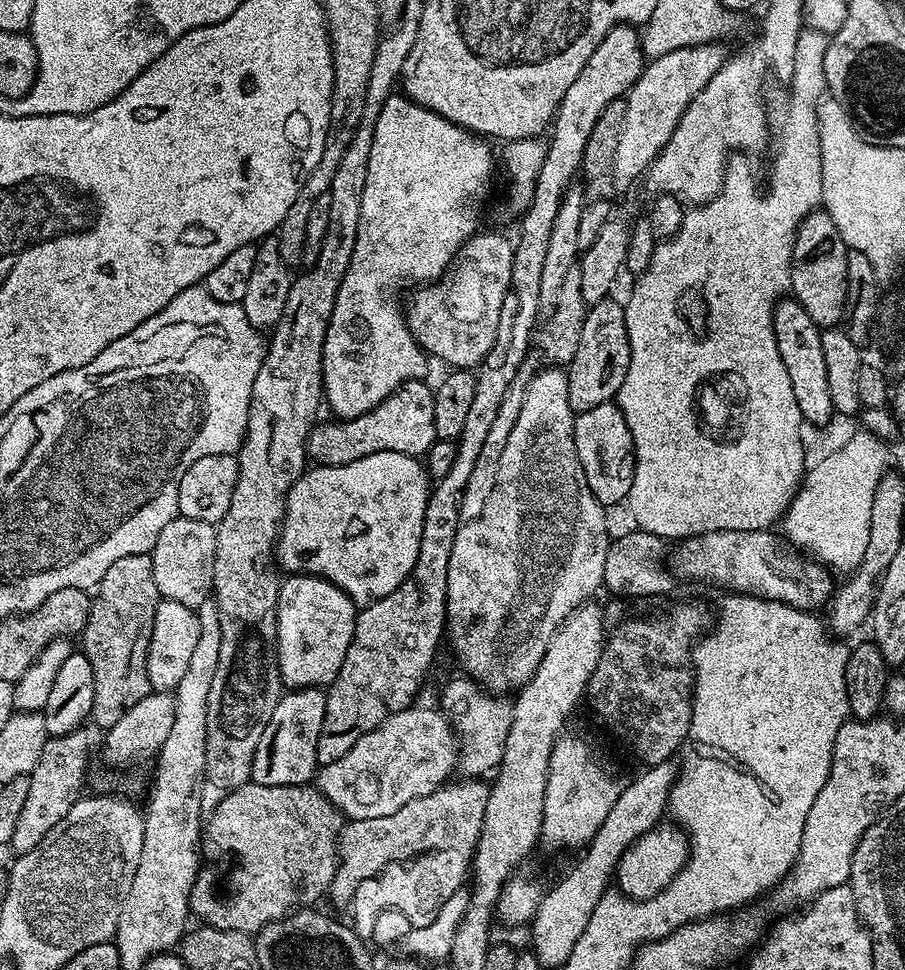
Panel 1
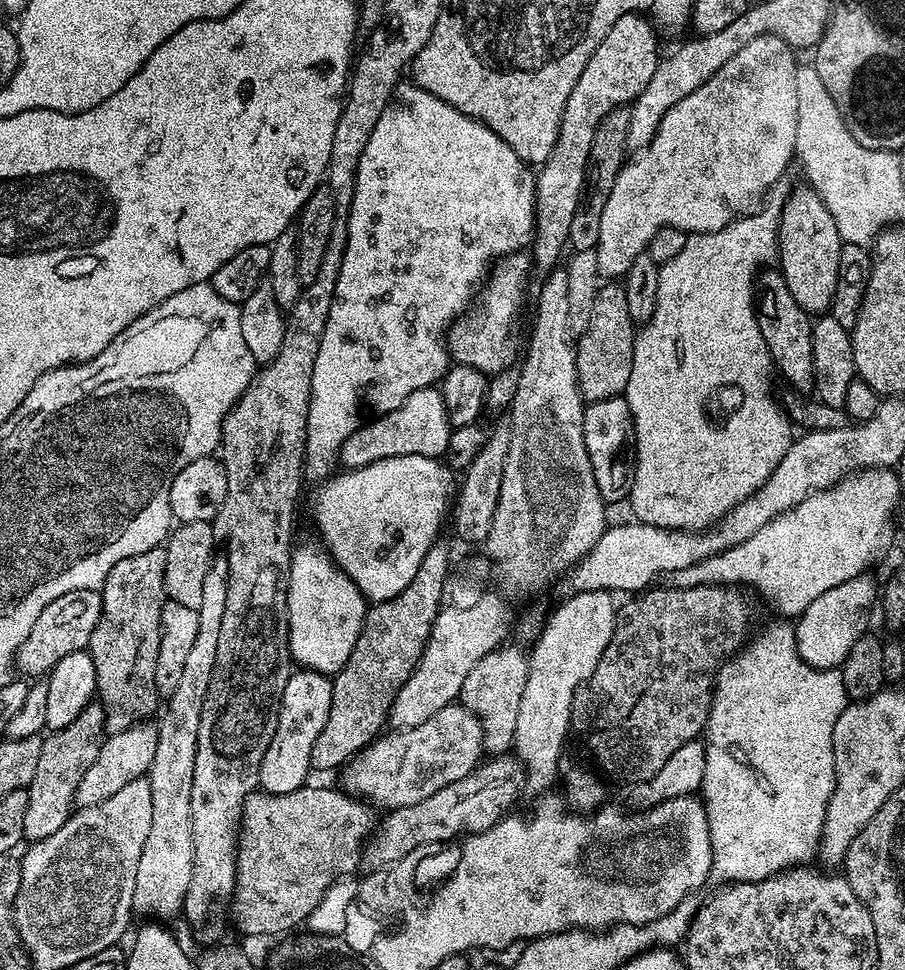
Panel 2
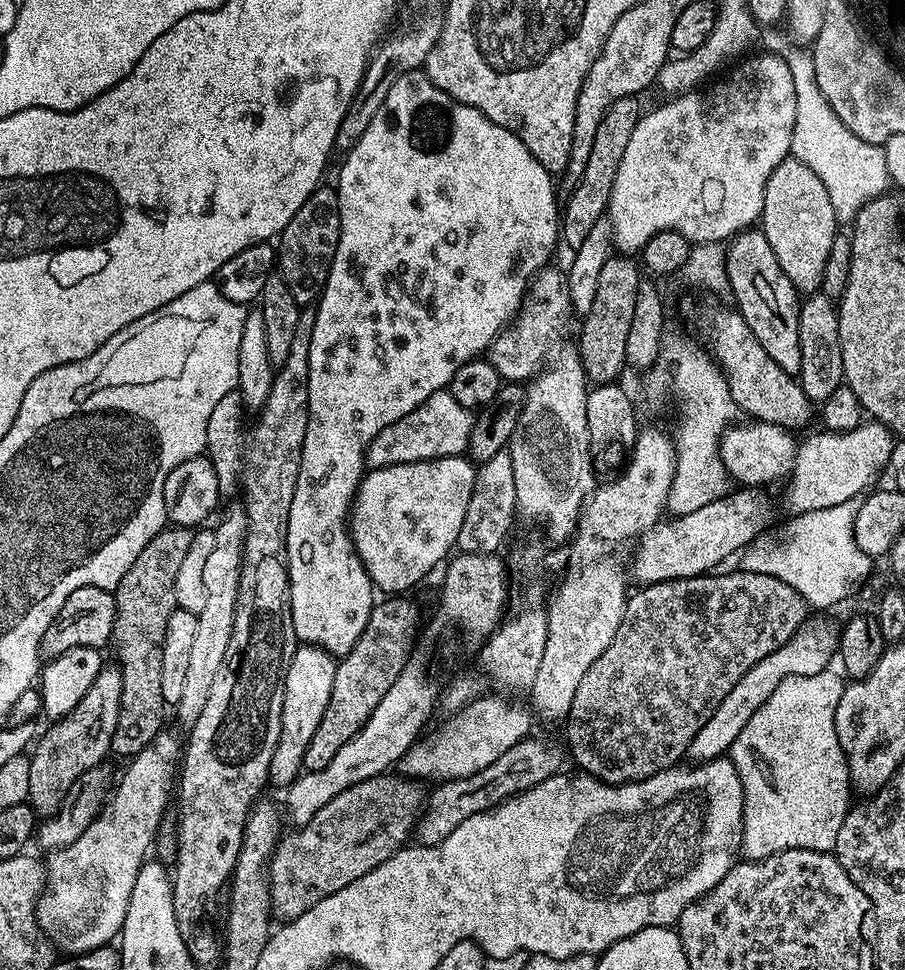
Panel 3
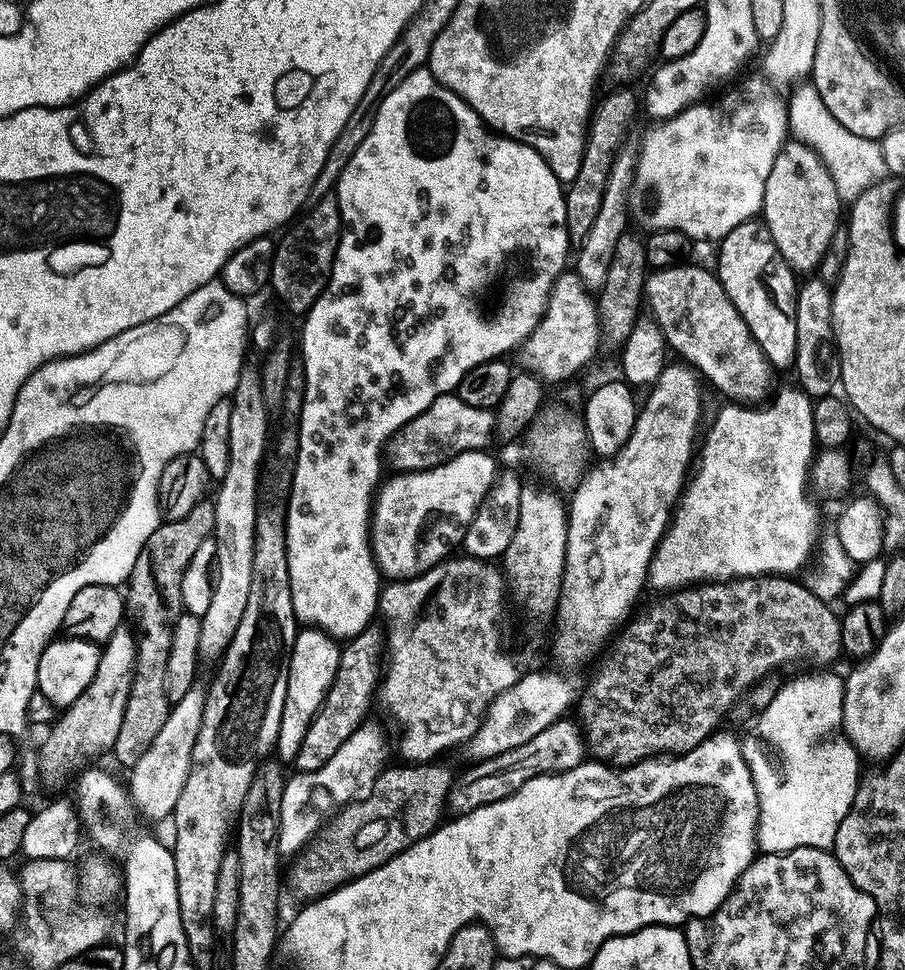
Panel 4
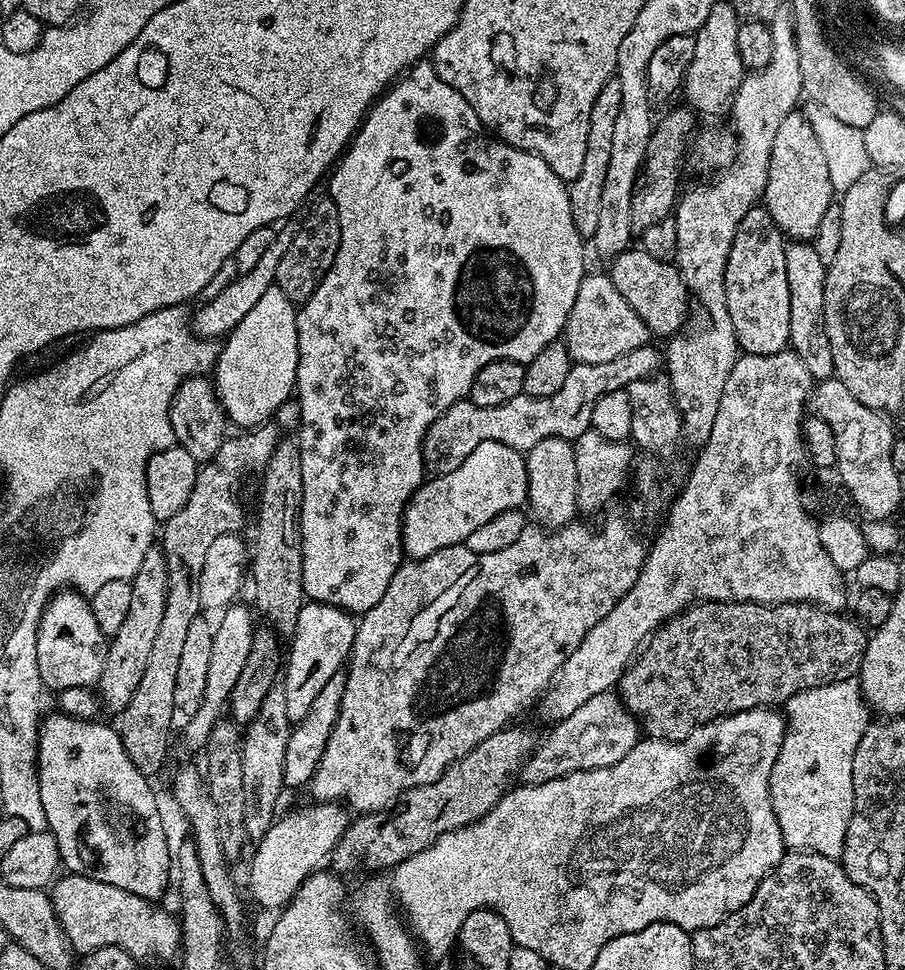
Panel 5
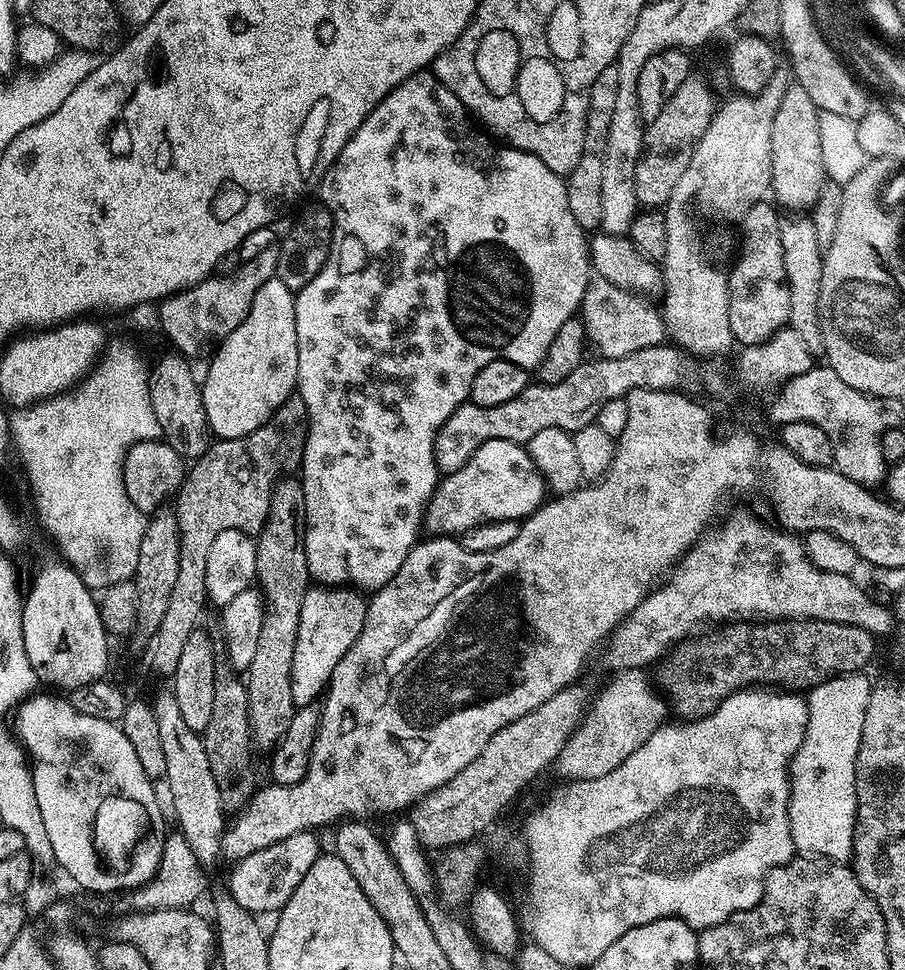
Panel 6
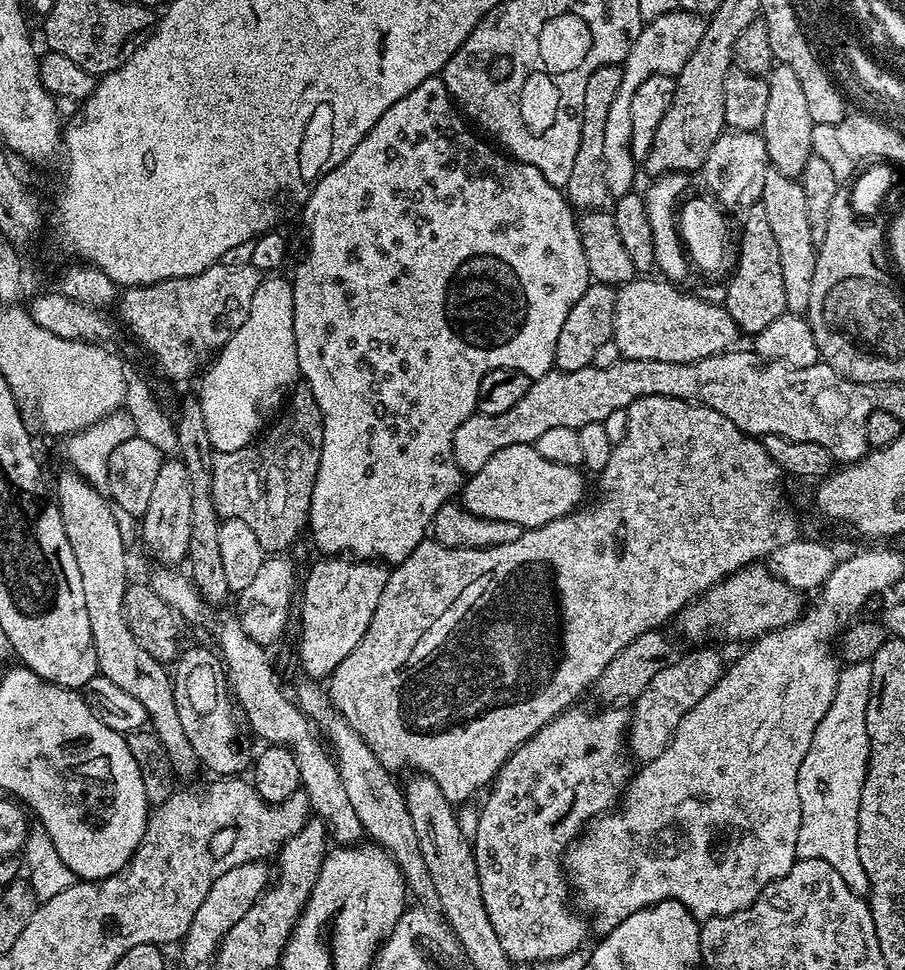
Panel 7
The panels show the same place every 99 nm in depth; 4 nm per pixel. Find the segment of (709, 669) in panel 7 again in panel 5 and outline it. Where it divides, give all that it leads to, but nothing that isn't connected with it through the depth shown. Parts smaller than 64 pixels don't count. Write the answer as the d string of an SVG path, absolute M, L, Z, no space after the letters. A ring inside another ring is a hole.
M612 690L592 696L590 702L574 710L574 714L570 714L565 720L568 722L568 732L564 732L564 736L568 736L568 744L564 744L564 748L556 748L556 752L560 752L560 760L556 760L556 756L548 760L548 768L556 768L561 776L567 776L569 772L610 766L626 758L626 754L630 754L630 750L642 736L639 723L625 708L619 695Z

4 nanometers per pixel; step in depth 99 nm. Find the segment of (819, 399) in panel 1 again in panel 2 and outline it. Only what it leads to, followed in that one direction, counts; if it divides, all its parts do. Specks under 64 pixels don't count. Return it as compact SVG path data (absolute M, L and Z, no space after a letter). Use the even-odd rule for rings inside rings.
M783 276L763 277L762 287L758 292L758 323L762 338L772 354L772 362L777 373L781 372L800 394L808 394L815 389L814 374L814 338L812 337L813 321L809 313L794 302L794 294L786 286Z

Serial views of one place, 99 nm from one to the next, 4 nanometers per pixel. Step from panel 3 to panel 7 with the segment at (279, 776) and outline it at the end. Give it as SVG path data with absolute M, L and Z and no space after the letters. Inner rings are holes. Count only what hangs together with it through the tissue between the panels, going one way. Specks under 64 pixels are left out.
M320 558L320 561L313 566L308 572L308 577L302 580L302 596L304 592L304 601L299 601L298 616L300 612L300 668L305 672L307 679L312 682L324 682L331 677L332 671L342 662L342 658L346 658L346 654L350 654L350 650L354 650L354 646L358 646L358 642L362 642L362 634L366 634L366 626L370 626L370 618L374 618L374 609L378 606L378 598L382 594L383 588L386 586L386 578L389 569L383 563L373 562L371 560L357 560L355 558Z

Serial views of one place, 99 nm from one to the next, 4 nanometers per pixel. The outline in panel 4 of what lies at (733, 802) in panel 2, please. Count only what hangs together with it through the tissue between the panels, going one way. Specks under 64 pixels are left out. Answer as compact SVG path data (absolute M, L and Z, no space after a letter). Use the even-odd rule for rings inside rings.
M828 674L800 676L775 689L770 703L759 713L756 732L764 741L752 740L743 745L744 760L758 794L760 823L756 842L761 853L789 852L799 848L831 849L842 818L854 802L862 775L862 757L844 732L844 680Z

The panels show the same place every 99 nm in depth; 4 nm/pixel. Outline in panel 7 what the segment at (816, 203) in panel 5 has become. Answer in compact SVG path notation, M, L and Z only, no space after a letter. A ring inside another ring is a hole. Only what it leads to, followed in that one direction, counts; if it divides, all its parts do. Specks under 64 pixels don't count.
M777 63L772 71L767 73L770 99L766 102L766 118L762 122L760 132L766 142L766 154L769 165L775 171L787 176L799 177L812 151L812 119L810 108L806 106L805 93L802 91L798 77L790 70L790 66Z

